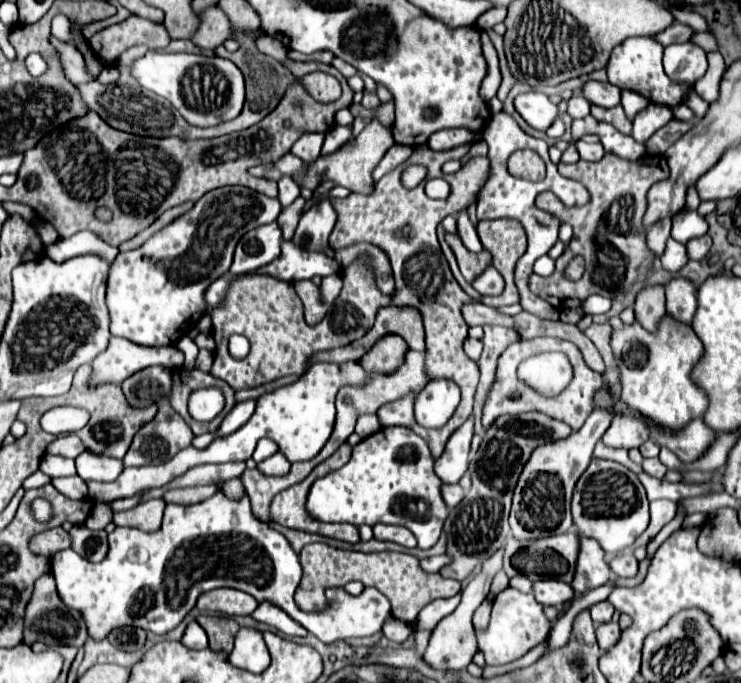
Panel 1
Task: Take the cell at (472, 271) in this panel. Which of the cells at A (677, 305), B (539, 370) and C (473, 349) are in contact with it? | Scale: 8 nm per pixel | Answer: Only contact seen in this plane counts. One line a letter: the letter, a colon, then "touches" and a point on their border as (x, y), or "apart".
A: apart
B: apart
C: apart

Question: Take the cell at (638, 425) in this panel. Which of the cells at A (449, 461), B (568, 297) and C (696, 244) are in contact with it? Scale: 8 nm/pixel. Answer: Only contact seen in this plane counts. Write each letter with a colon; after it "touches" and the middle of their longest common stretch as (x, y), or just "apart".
A: apart
B: apart
C: apart

